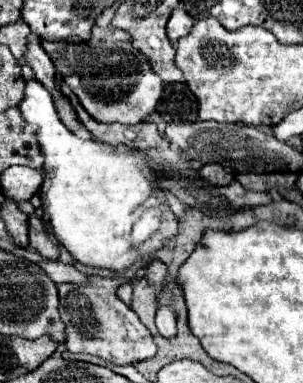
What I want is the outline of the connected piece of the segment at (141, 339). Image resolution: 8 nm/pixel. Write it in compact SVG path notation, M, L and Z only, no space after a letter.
M88 276L86 284L58 284L60 318L66 324L66 346L70 352L86 352L104 358L112 364L136 364L156 354L156 344L150 330L140 322L136 312L126 306L116 290L126 284L126 278Z

